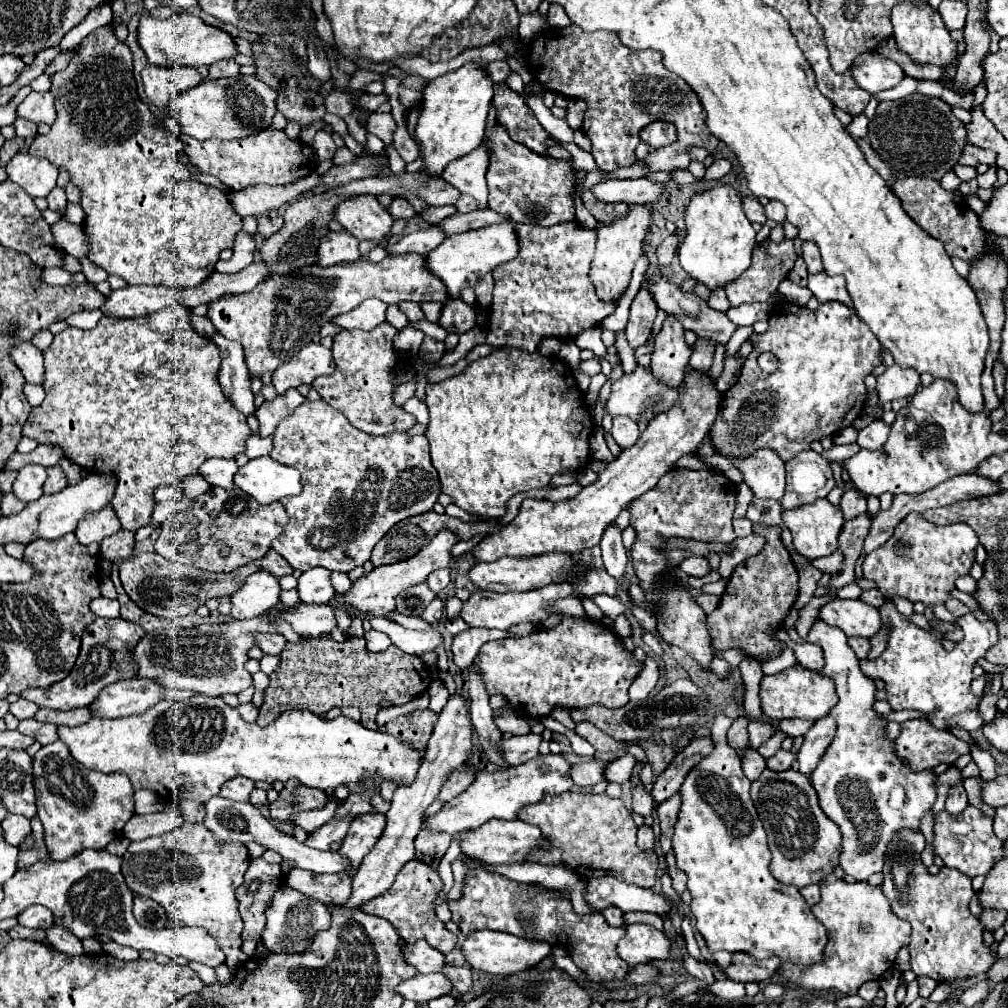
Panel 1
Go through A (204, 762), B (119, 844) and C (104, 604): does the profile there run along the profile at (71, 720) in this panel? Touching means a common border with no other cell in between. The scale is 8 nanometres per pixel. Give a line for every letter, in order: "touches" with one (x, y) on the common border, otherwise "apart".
A: touches (75, 726)
B: apart
C: apart

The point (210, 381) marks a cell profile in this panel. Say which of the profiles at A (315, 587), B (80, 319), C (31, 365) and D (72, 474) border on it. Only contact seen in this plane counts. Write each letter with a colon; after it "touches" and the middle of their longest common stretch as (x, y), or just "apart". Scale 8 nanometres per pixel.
A: apart
B: touches (86, 329)
C: touches (43, 367)
D: touches (73, 462)

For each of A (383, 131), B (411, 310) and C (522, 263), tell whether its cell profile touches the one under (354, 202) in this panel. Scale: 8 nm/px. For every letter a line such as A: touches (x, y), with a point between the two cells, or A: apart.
A: apart
B: apart
C: apart

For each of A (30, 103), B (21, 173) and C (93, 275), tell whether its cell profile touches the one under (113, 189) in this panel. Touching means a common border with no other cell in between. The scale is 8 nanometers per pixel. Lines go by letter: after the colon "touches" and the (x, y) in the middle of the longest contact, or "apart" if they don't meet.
A: touches (54, 107)
B: touches (44, 158)
C: touches (96, 265)

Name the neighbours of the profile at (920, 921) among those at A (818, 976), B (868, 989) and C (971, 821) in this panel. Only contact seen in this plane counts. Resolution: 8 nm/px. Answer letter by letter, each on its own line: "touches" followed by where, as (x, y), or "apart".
A: touches (896, 914)
B: apart
C: touches (959, 870)

